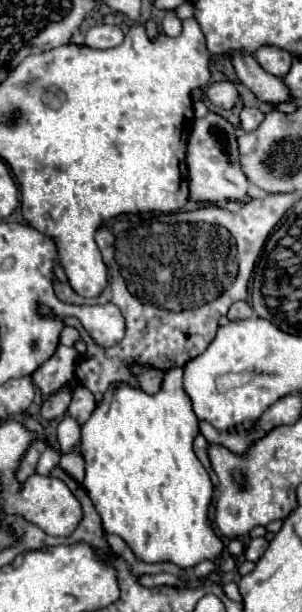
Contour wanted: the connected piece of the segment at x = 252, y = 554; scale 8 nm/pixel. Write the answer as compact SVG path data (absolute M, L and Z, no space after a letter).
M254 538L254 540L250 540L250 544L246 546L244 556L246 556L246 560L258 562L260 556L266 552L266 548L268 548L268 540L266 540L266 538Z

